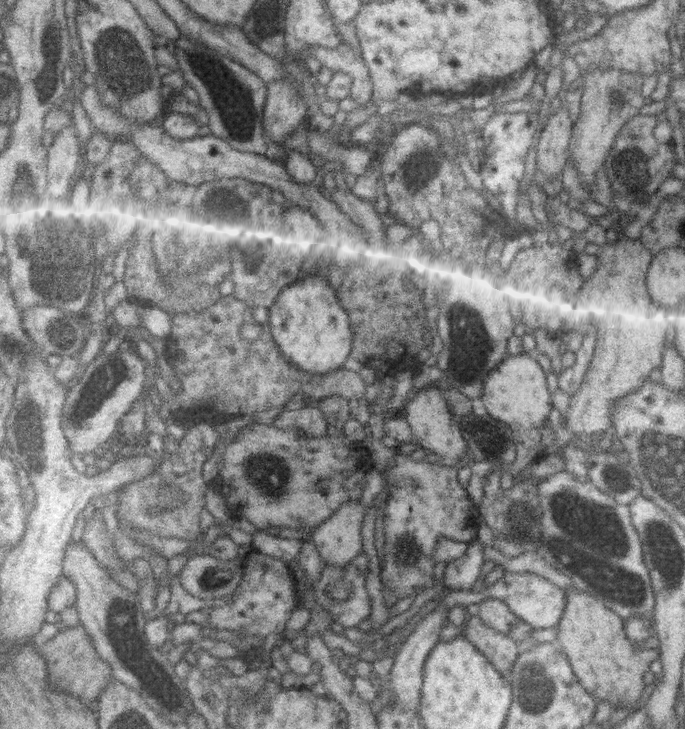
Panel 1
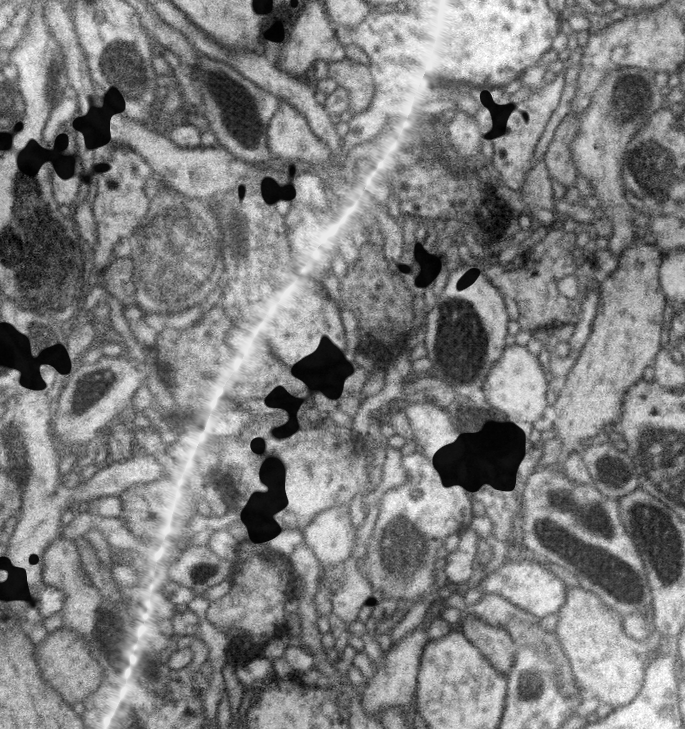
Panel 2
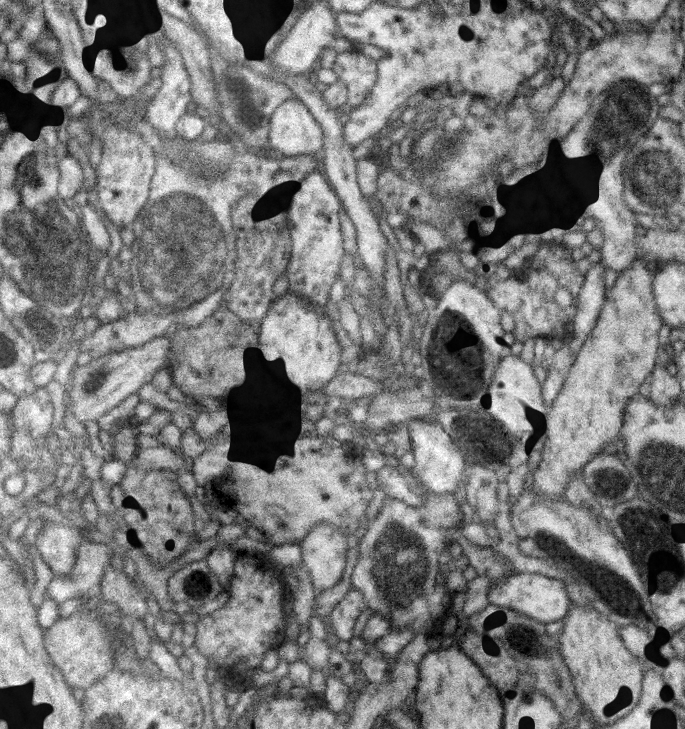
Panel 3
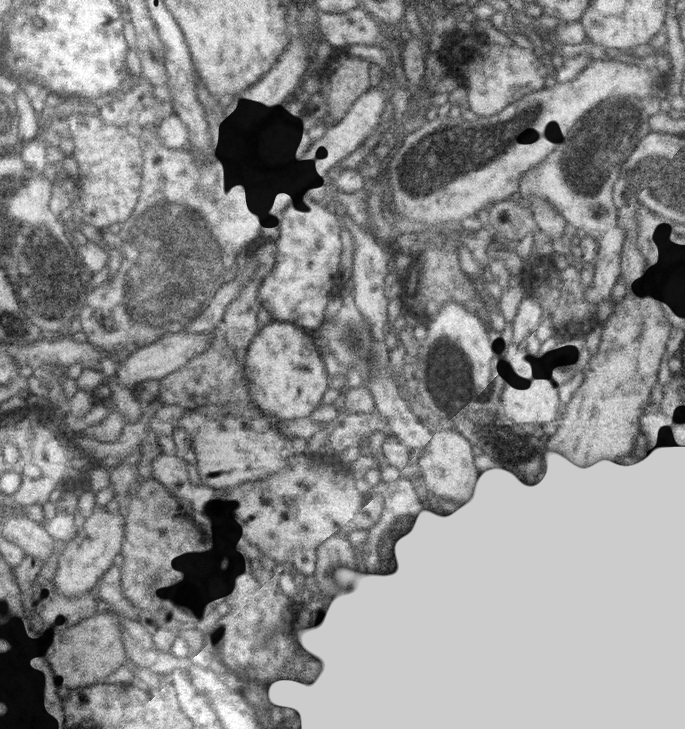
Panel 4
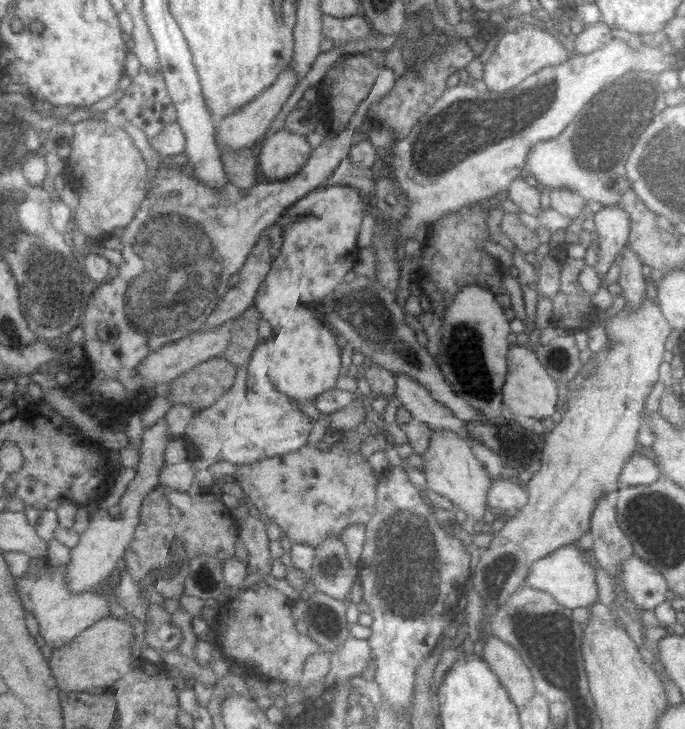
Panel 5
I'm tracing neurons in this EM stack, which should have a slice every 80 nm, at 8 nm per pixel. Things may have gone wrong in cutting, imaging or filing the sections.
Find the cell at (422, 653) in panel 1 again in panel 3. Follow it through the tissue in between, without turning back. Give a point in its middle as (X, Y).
(376, 700)

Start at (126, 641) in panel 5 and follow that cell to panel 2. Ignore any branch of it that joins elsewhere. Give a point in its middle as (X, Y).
(66, 661)

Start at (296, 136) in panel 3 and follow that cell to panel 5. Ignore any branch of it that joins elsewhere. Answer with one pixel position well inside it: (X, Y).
(282, 155)

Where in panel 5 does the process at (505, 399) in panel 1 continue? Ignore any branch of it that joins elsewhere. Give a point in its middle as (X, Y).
(528, 392)

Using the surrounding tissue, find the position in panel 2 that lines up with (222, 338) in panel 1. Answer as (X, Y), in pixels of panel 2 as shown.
(208, 346)

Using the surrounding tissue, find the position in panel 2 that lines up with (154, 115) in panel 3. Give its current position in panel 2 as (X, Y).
(150, 124)

